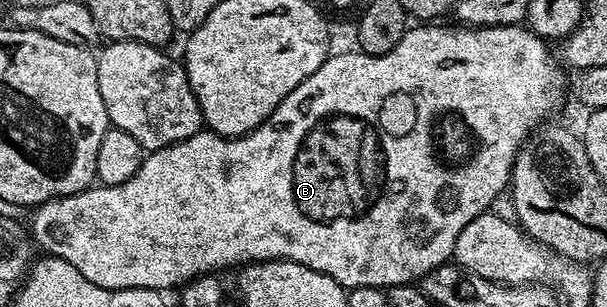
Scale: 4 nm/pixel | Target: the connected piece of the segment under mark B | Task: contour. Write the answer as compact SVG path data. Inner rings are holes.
M420 23L415 27L405 29L400 42L389 51L377 57L371 57L368 53L356 52L352 54L334 54L329 56L328 60L322 63L322 67L318 67L318 71L314 71L314 75L310 75L302 83L298 83L298 87L294 87L294 91L290 91L290 95L286 95L286 99L282 99L282 103L278 103L278 107L270 114L269 117L261 123L252 133L247 133L244 137L220 137L211 131L201 131L195 133L190 139L180 141L176 145L168 145L165 149L157 149L149 152L144 158L144 162L138 167L138 171L130 179L126 179L126 183L121 185L102 185L97 184L95 187L83 189L80 193L75 193L69 197L55 197L53 201L46 201L43 205L35 206L32 217L32 225L30 224L30 236L37 250L43 251L49 257L60 257L64 261L70 263L70 267L78 270L83 277L90 279L90 283L94 283L103 289L155 289L157 291L165 291L164 289L175 290L177 287L183 287L194 278L201 275L212 275L216 269L228 269L231 265L235 267L243 267L249 263L258 261L293 261L294 263L302 263L306 267L310 267L314 271L324 273L330 279L334 279L340 285L344 286L345 290L351 291L360 288L361 285L368 285L372 289L384 289L394 285L410 285L419 282L420 278L426 276L430 271L434 271L434 267L445 264L452 257L452 252L456 246L458 235L462 231L462 227L466 227L466 223L470 223L470 219L474 219L478 214L493 208L492 200L499 195L500 192L507 190L510 185L510 174L512 172L512 164L516 161L516 152L524 146L525 141L531 133L535 133L541 128L542 123L549 120L548 117L560 105L560 89L565 88L566 77L564 81L565 70L562 68L561 62L552 58L552 53L548 50L549 42L545 38L539 37L537 33L533 33L527 27L520 25L495 25L494 27L455 27L451 29L448 25L440 25L444 23Z

